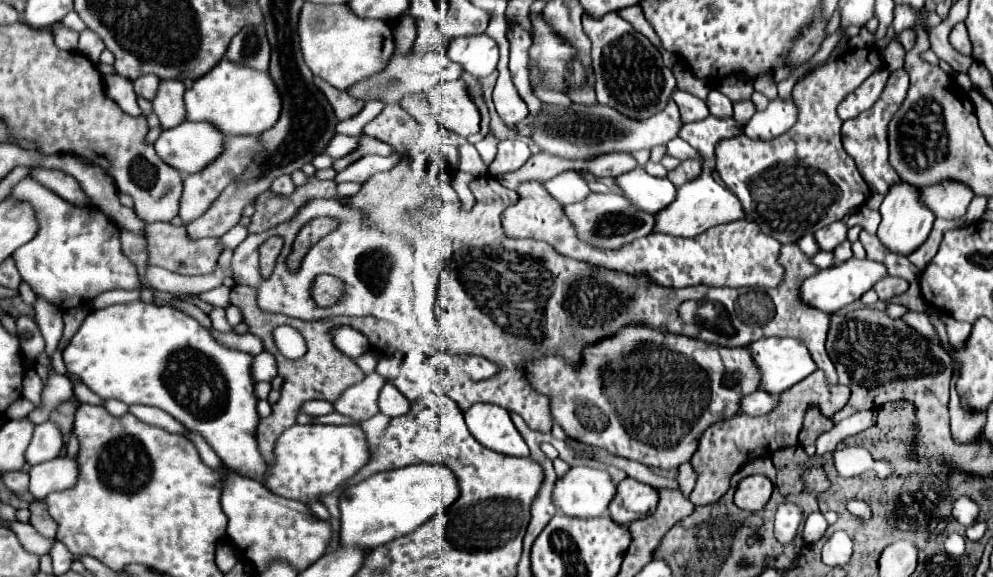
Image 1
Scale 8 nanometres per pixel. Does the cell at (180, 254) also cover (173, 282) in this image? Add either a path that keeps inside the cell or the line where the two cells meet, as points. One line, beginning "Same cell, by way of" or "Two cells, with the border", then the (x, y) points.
Two cells, with the border (150, 266), (157, 266), (163, 269), (168, 269), (173, 273), (180, 273), (181, 275), (198, 276), (213, 273), (214, 268), (217, 265)

